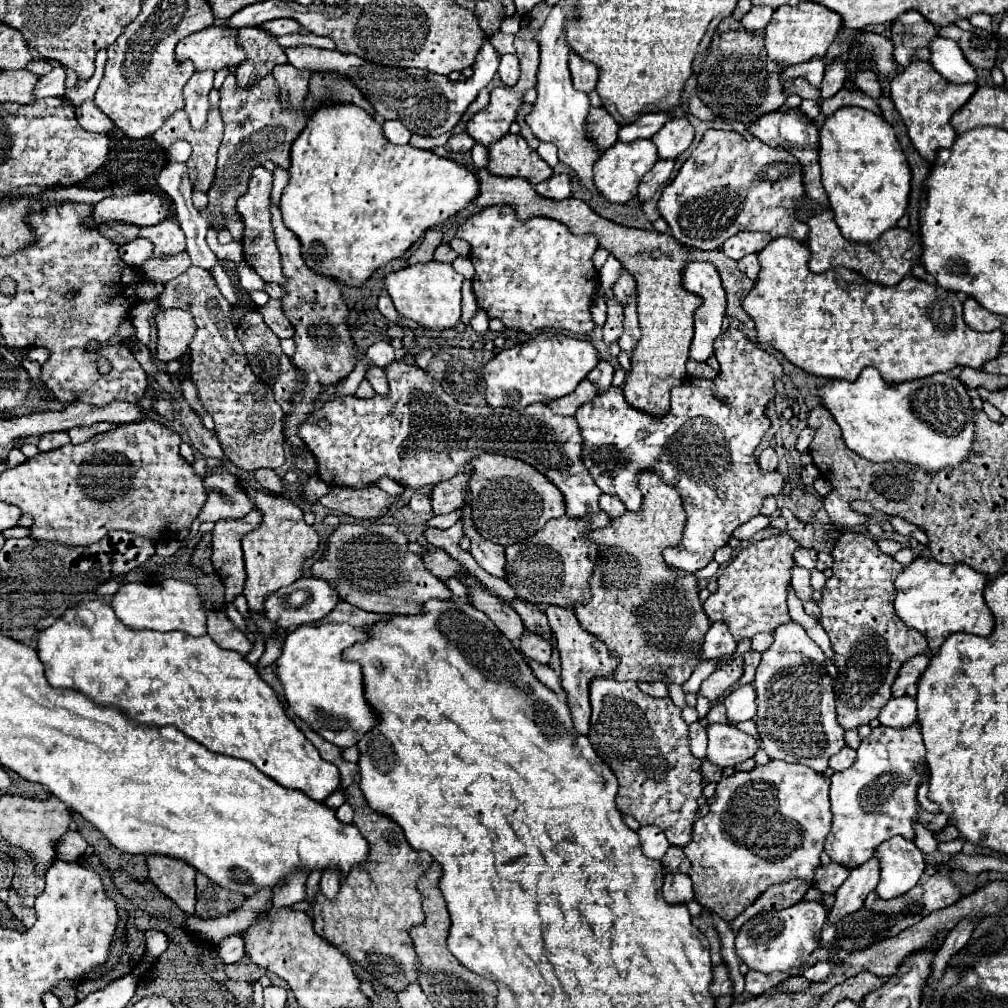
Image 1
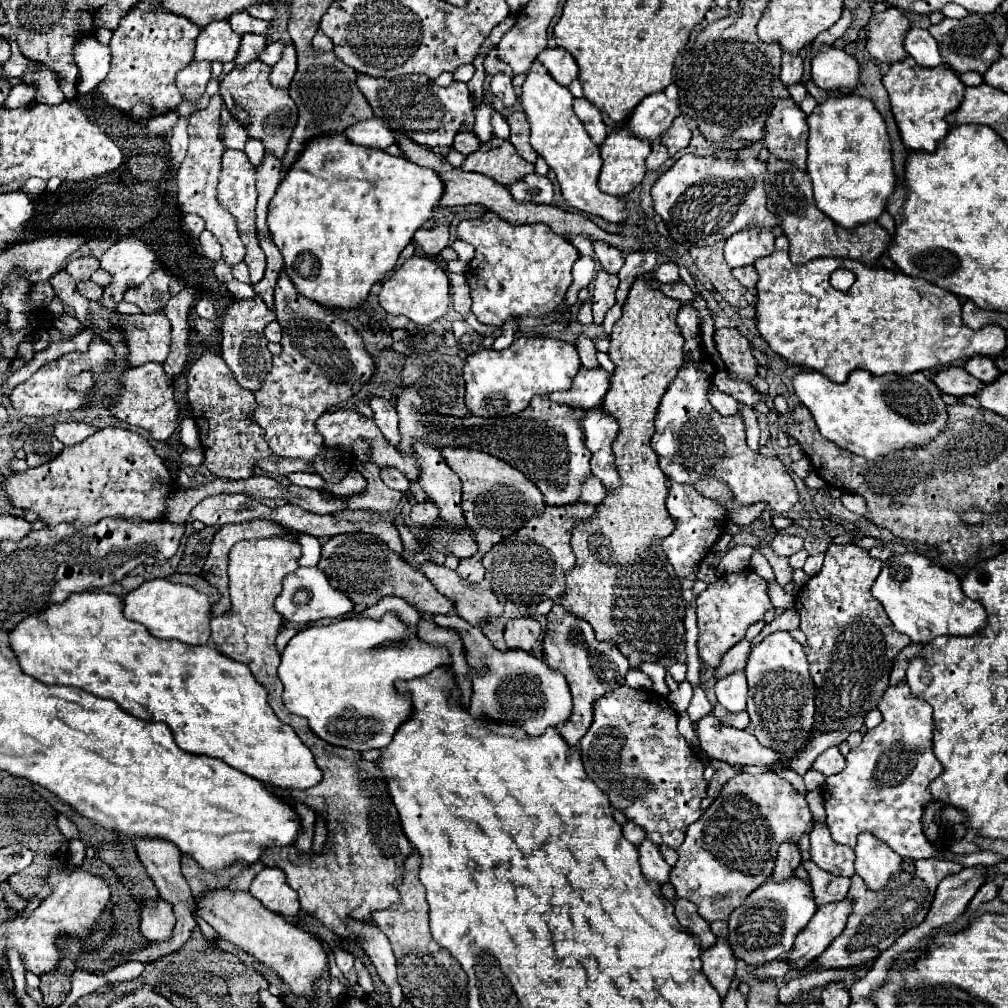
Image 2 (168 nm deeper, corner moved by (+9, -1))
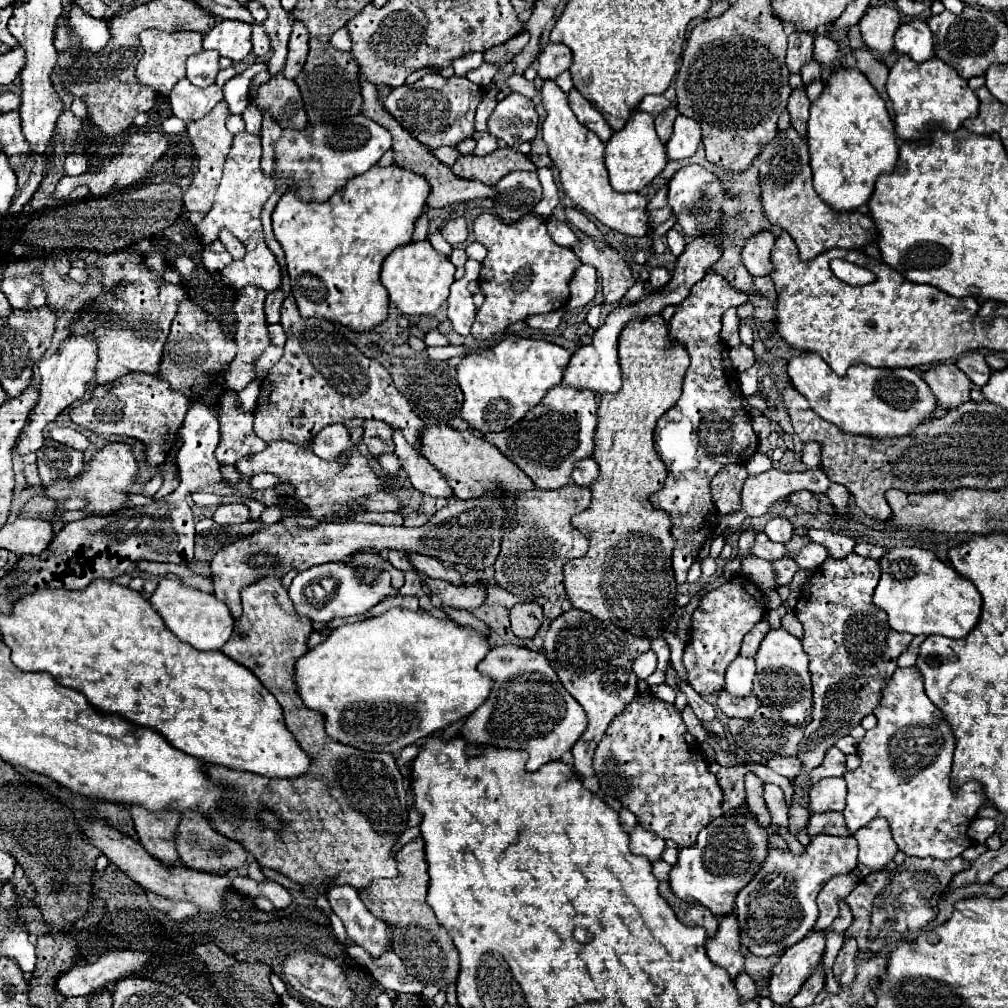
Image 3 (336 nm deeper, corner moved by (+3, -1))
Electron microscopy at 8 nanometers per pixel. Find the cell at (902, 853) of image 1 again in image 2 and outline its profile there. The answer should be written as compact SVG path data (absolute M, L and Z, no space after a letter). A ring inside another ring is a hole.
M862 832L858 836L854 852L856 874L874 892L882 890L894 874L902 872L902 856L898 856L892 848L888 848L882 840L872 836L870 832Z

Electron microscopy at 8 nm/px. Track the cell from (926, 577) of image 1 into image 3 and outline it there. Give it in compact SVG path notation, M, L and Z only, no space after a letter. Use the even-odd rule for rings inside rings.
M892 548L880 558L880 582L874 592L874 604L888 614L888 624L896 632L910 632L914 636L924 634L942 634L948 638L962 638L968 636L968 632L978 624L978 616L982 610L982 596L976 590L976 586L960 576L952 566L946 566L938 560L938 556L924 548Z

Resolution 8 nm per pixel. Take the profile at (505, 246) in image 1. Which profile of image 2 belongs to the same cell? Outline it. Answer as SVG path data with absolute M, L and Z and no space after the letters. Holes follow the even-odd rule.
M484 212L480 218L462 220L456 236L476 248L476 256L466 270L466 280L472 296L472 312L480 322L502 326L514 316L542 318L558 310L558 320L572 320L572 312L566 308L566 292L572 284L572 264L580 254L572 242L554 234L550 226L512 226L496 212Z

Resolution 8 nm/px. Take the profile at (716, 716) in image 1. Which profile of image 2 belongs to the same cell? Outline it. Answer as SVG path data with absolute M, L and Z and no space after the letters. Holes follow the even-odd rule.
M714 704L714 708L712 708L712 716L716 716L722 724L726 724L726 726L734 726L734 728L738 728L738 730L746 730L746 728L748 728L748 722L750 722L746 712L730 714L730 712L726 712L720 704Z

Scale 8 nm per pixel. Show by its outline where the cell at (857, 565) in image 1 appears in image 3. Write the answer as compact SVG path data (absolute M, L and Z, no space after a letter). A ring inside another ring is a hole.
M854 552L842 560L826 558L826 562L812 572L794 608L796 618L804 626L802 644L810 658L812 678L812 722L806 726L798 752L798 758L804 762L804 776L794 780L794 802L790 806L790 834L794 836L808 824L808 774L824 760L826 750L834 746L840 736L846 736L850 728L858 726L860 720L874 710L884 684L898 668L898 656L914 638L912 634L894 632L888 626L888 616L872 604L872 592L878 580L878 560Z

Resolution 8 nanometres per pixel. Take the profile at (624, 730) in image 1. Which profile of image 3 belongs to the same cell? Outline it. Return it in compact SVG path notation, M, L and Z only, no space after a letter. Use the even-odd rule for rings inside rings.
M644 692L644 698L642 698L642 694L638 694L638 696L624 708L624 712L618 714L616 720L612 720L612 724L610 724L608 730L606 730L606 736L602 738L602 742L598 744L598 748L596 748L596 752L594 752L594 770L596 770L596 774L598 774L602 794L616 798L624 808L628 808L628 810L632 810L632 812L636 814L638 824L640 824L642 828L654 832L656 836L660 836L660 838L664 838L664 840L674 840L674 842L678 844L678 848L696 844L698 832L700 832L702 828L706 828L714 818L724 816L724 812L722 812L722 808L720 808L720 806L722 806L722 788L720 788L716 776L708 770L708 762L706 762L706 758L704 758L702 750L700 750L700 744L698 744L698 748L694 750L694 746L692 746L688 740L690 740L688 730L686 730L682 718L680 718L680 714L674 710L674 704L668 704L668 702L660 700L660 698L656 698L656 696L648 694L648 692Z

